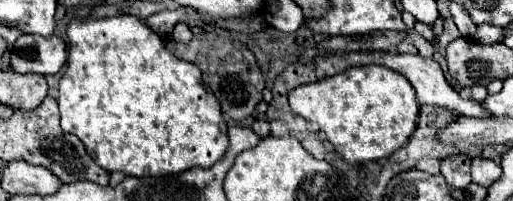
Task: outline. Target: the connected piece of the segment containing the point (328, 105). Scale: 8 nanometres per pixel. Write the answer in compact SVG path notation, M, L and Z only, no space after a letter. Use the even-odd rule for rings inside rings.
M373 64L347 68L315 84L303 84L291 92L289 104L295 114L317 122L349 164L389 158L409 140L419 116L419 102L409 80L399 72Z

